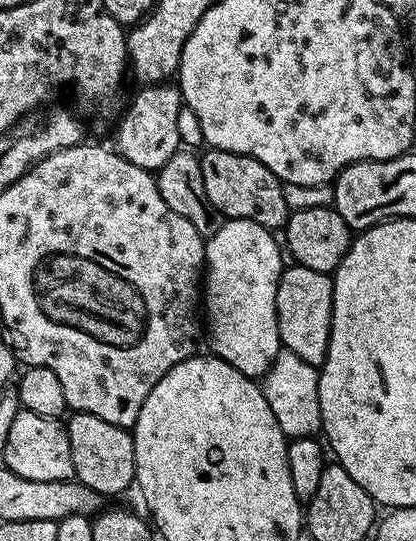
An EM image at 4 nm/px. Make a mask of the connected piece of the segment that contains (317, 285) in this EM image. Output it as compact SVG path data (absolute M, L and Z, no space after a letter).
M288 264L277 283L277 327L282 348L293 351L305 363L319 367L327 357L333 315L332 274L309 271L309 267Z

